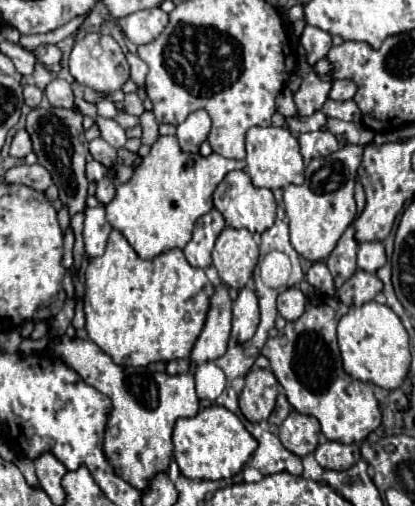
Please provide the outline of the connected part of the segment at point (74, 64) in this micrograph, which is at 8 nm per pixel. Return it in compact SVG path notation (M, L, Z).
M87 34L85 38L77 40L75 48L69 56L69 70L71 70L71 76L81 86L89 86L95 92L121 90L121 86L129 80L127 58L125 58L123 50L119 48L119 44L115 42L115 38L109 34Z

